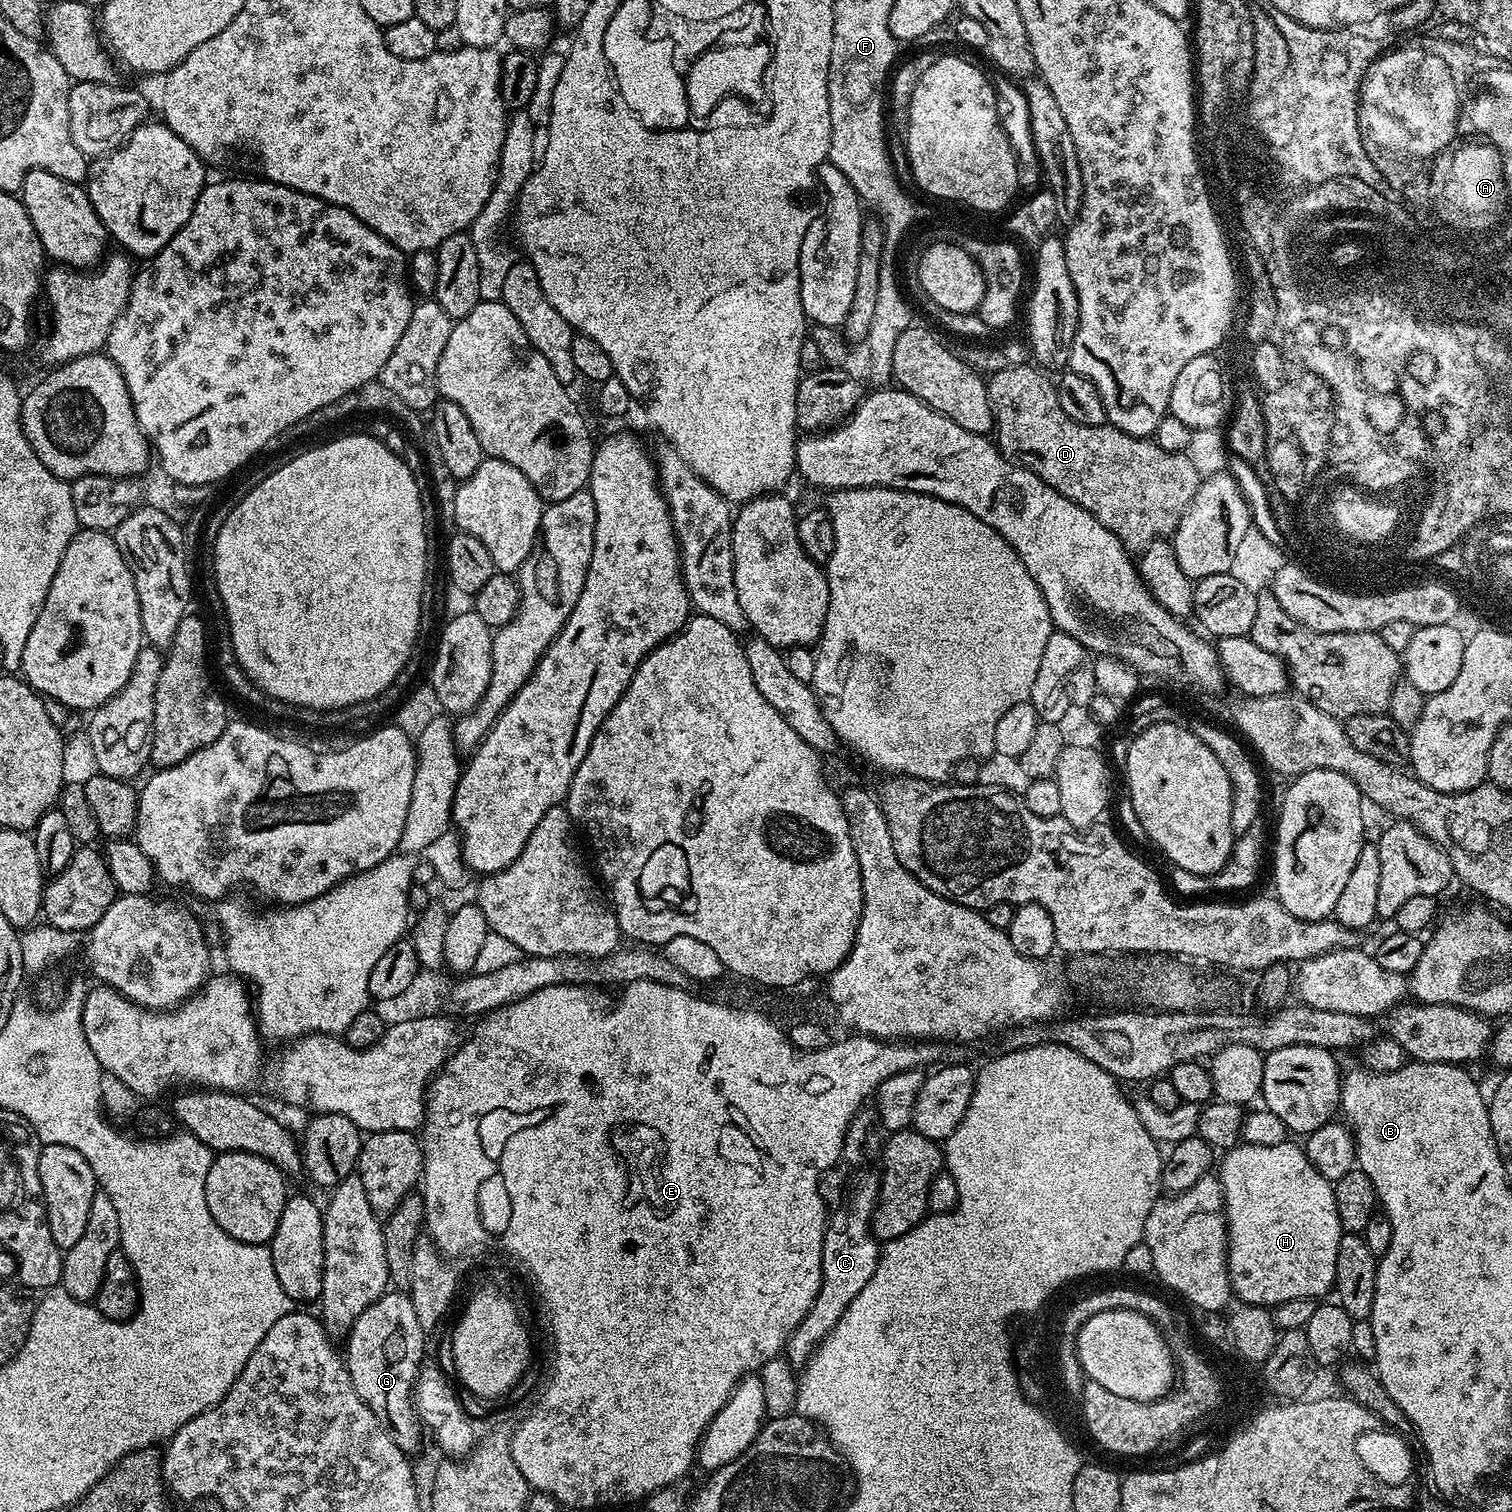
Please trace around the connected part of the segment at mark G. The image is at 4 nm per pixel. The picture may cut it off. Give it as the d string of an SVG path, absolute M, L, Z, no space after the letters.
M389 1290L378 1297L370 1307L362 1310L362 1314L358 1314L352 1327L348 1329L346 1337L348 1373L358 1398L362 1398L366 1406L370 1406L370 1410L378 1418L379 1423L384 1420L413 1420L416 1416L412 1401L412 1387L422 1361L425 1359L423 1356L424 1346L426 1346L425 1338L420 1335L421 1329L418 1314L414 1314L412 1297L400 1290Z

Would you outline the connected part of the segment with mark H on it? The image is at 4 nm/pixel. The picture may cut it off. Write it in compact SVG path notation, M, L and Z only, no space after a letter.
M1243 1142L1235 1148L1227 1149L1223 1153L1224 1161L1218 1164L1218 1179L1220 1189L1224 1195L1224 1219L1228 1226L1228 1277L1232 1279L1232 1290L1237 1301L1244 1304L1259 1304L1261 1306L1275 1306L1282 1302L1290 1302L1290 1298L1324 1298L1333 1291L1336 1283L1336 1263L1338 1262L1338 1242L1342 1229L1338 1222L1338 1206L1334 1206L1333 1181L1325 1178L1310 1162L1303 1147L1298 1143L1285 1142L1276 1146L1254 1146Z

